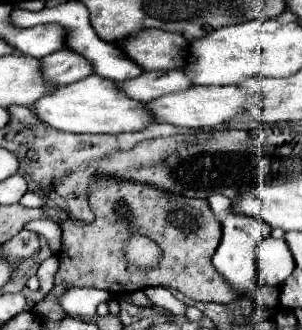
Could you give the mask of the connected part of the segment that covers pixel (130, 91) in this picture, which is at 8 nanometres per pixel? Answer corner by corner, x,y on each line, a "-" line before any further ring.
166,70
166,72
142,72
138,78
118,82
116,86
128,98
134,98
138,102
150,102
164,94
186,90
192,86
192,82
182,70

